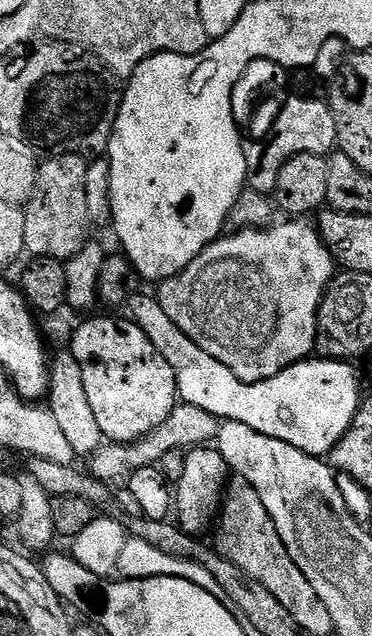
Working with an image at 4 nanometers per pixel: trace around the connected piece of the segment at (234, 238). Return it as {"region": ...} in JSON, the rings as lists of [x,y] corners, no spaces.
{"region":[[[285,219],[282,225],[274,223],[263,229],[243,229],[240,233],[222,235],[217,240],[208,242],[205,248],[200,250],[197,256],[182,268],[179,275],[160,282],[158,289],[161,290],[156,290],[157,300],[160,301],[163,311],[167,311],[167,315],[171,315],[175,327],[179,327],[179,331],[186,333],[196,345],[203,347],[203,351],[207,351],[207,355],[219,359],[219,363],[223,363],[223,367],[227,367],[238,379],[249,385],[279,375],[279,371],[283,371],[288,365],[304,361],[314,352],[317,342],[317,308],[321,306],[321,299],[329,287],[329,282],[335,276],[335,262],[333,256],[329,254],[329,249],[321,242],[316,228],[310,222],[308,225],[307,222],[308,220],[305,219]]]}

